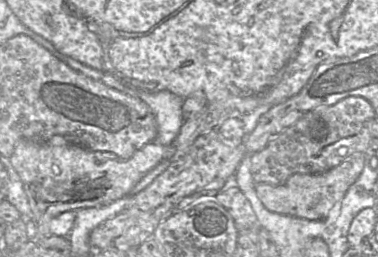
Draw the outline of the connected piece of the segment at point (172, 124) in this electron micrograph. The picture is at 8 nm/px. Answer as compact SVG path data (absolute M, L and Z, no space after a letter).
M167 90L138 92L137 98L148 105L156 118L158 132L154 142L164 146L172 145L183 124L184 99Z

